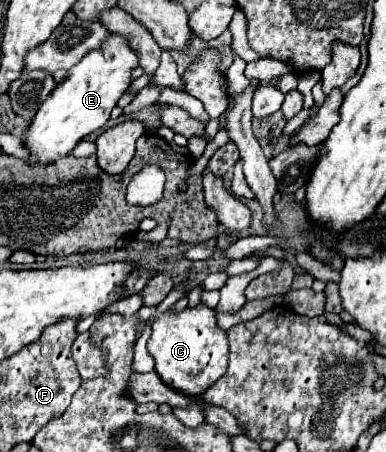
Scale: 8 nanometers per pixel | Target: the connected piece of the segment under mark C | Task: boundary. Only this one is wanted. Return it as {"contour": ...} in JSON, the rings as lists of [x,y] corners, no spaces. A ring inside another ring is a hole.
{"contour":[[[206,304],[184,308],[182,312],[162,312],[154,324],[148,340],[148,352],[156,360],[158,376],[176,390],[200,396],[212,386],[228,368],[228,336],[218,328],[216,310]]]}

